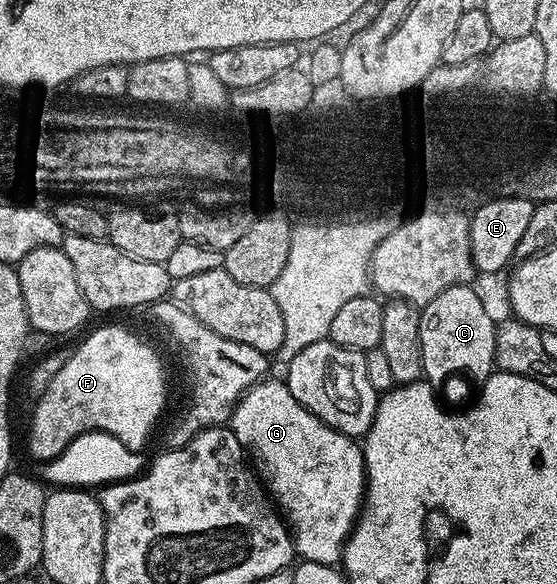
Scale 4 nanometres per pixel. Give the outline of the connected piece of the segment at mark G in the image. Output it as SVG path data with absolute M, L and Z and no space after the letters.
M271 379L260 380L241 397L231 415L230 430L237 434L244 453L253 458L266 491L290 531L296 557L338 565L367 490L362 447L305 410L282 379Z

